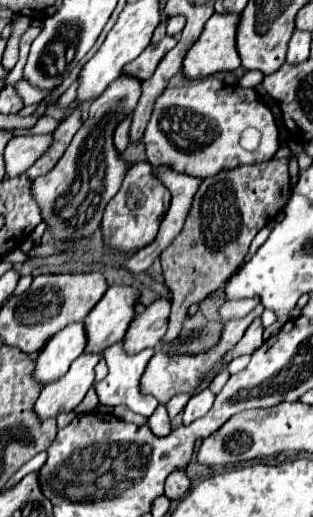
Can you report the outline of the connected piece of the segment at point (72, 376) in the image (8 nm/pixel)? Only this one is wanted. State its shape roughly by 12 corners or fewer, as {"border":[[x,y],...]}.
{"border":[[83,352],[35,404],[37,416],[71,412],[95,380],[101,354]]}

